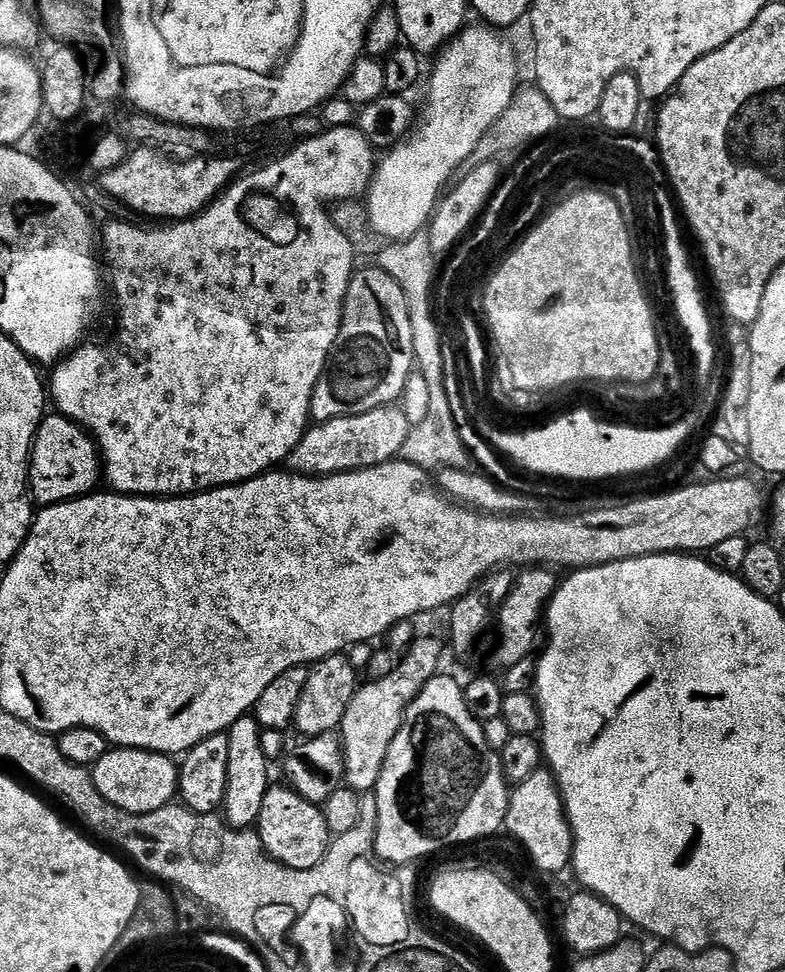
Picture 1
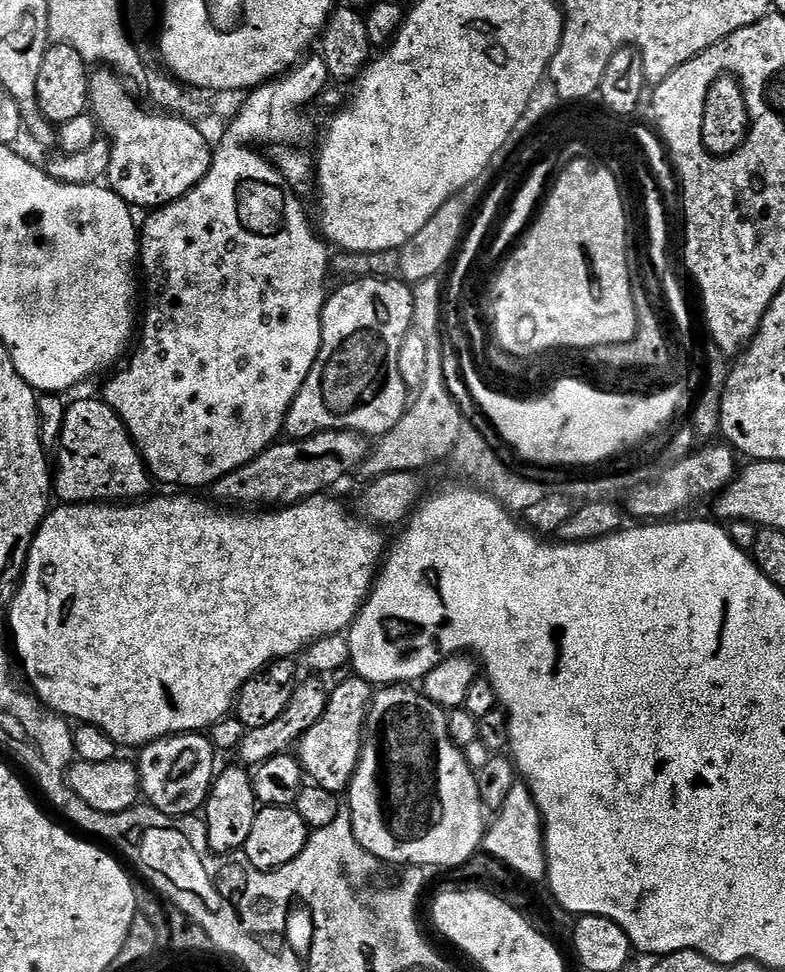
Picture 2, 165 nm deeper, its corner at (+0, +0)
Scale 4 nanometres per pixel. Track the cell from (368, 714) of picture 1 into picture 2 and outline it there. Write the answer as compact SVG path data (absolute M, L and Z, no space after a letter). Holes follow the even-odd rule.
M350 676L329 693L327 710L303 735L296 747L296 756L303 771L315 785L341 795L342 791L351 787L356 768L360 764L361 746L367 727L368 711L374 695L373 685L357 676ZM311 775L311 776L310 776Z

